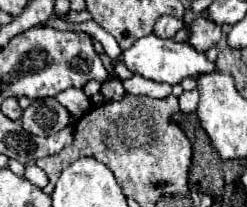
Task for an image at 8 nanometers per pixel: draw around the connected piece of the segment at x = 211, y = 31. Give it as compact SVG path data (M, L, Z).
M198 16L194 18L192 24L184 24L186 30L190 30L190 36L186 38L186 44L190 44L194 50L206 54L212 46L218 44L222 32L220 26L216 26L214 22L208 22L206 18Z

